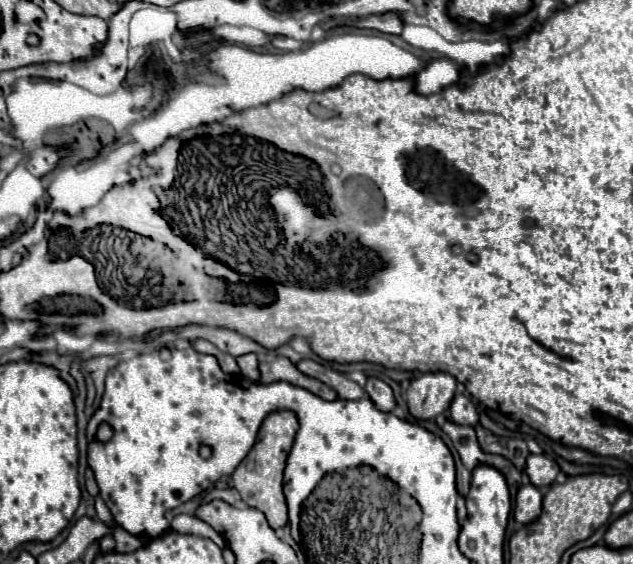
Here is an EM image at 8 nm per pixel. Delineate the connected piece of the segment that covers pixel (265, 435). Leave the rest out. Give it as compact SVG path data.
M291 411L269 413L265 417L265 421L261 423L253 449L249 451L249 455L241 461L241 465L233 473L233 483L235 483L239 497L249 507L263 511L273 529L279 529L287 523L287 503L285 503L285 495L283 495L283 469L285 469L285 461L291 451L297 429L299 429L299 423L297 423L295 413L291 413Z

